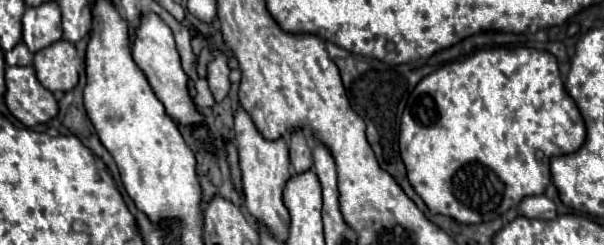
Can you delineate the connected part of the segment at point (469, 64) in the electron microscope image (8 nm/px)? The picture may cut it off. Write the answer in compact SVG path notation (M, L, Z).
M502 46L478 50L422 78L408 98L398 142L408 180L426 206L434 214L452 216L464 224L480 224L506 214L526 196L544 194L550 182L550 158L576 152L584 138L582 114L564 90L556 56L526 46Z

